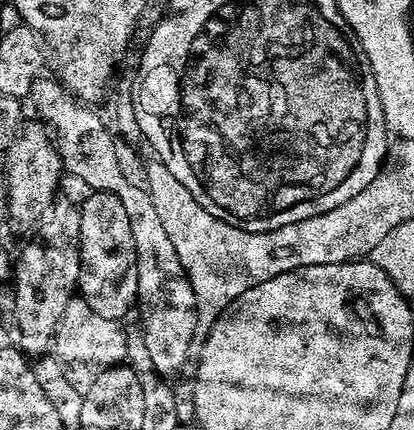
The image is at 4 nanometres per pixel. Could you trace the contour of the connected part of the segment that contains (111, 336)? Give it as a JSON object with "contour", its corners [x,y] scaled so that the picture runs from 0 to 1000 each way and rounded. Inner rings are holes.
{"contour":[[[191,691],[176,693],[138,760],[130,828],[155,851],[150,872],[196,912],[213,907],[229,881],[251,863],[297,847],[307,830],[307,774],[278,742],[244,737]]]}

